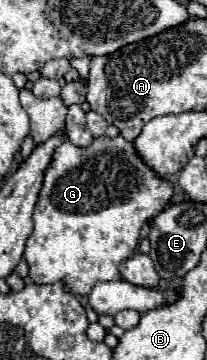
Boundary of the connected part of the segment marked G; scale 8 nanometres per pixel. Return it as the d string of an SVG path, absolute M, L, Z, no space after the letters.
M120 134L116 138L96 138L92 146L88 148L78 148L78 146L72 146L68 140L56 148L56 154L54 154L54 160L50 164L50 168L46 170L44 174L44 184L42 184L42 190L40 190L40 200L36 204L36 210L34 210L34 232L32 236L28 238L26 242L26 250L24 250L24 260L28 262L28 278L36 284L56 284L56 282L64 282L66 288L72 292L72 294L90 294L92 286L96 282L104 282L104 280L118 280L120 278L120 272L118 272L118 266L124 258L132 258L132 254L136 252L138 248L138 240L140 240L140 228L146 220L154 218L172 198L172 184L160 176L156 176L142 160L140 156L136 154L136 148L132 142L126 142L124 138L120 138Z

